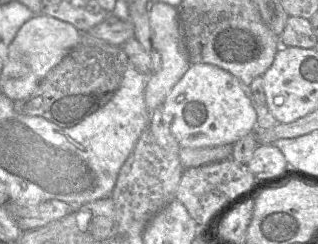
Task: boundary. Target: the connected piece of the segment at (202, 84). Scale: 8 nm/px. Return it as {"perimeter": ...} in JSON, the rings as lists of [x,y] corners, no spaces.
{"perimeter":[[[190,63],[187,71],[173,86],[162,103],[163,119],[180,147],[209,147],[216,145],[233,145],[238,139],[256,129],[257,114],[247,92],[238,78],[212,64]]]}

